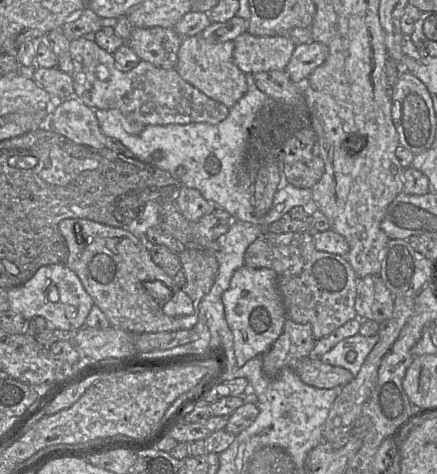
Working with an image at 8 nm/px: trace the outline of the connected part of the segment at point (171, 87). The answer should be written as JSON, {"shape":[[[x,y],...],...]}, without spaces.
{"shape":[[[81,37],[70,42],[69,53],[73,60],[72,78],[74,82],[74,96],[90,108],[117,109],[129,123],[144,127],[150,125],[209,123],[218,124],[229,115],[230,108],[212,100],[200,90],[186,82],[178,74],[176,68],[163,69],[153,64],[140,60],[135,68],[129,72],[118,69],[113,54],[99,47],[94,40]]]}

